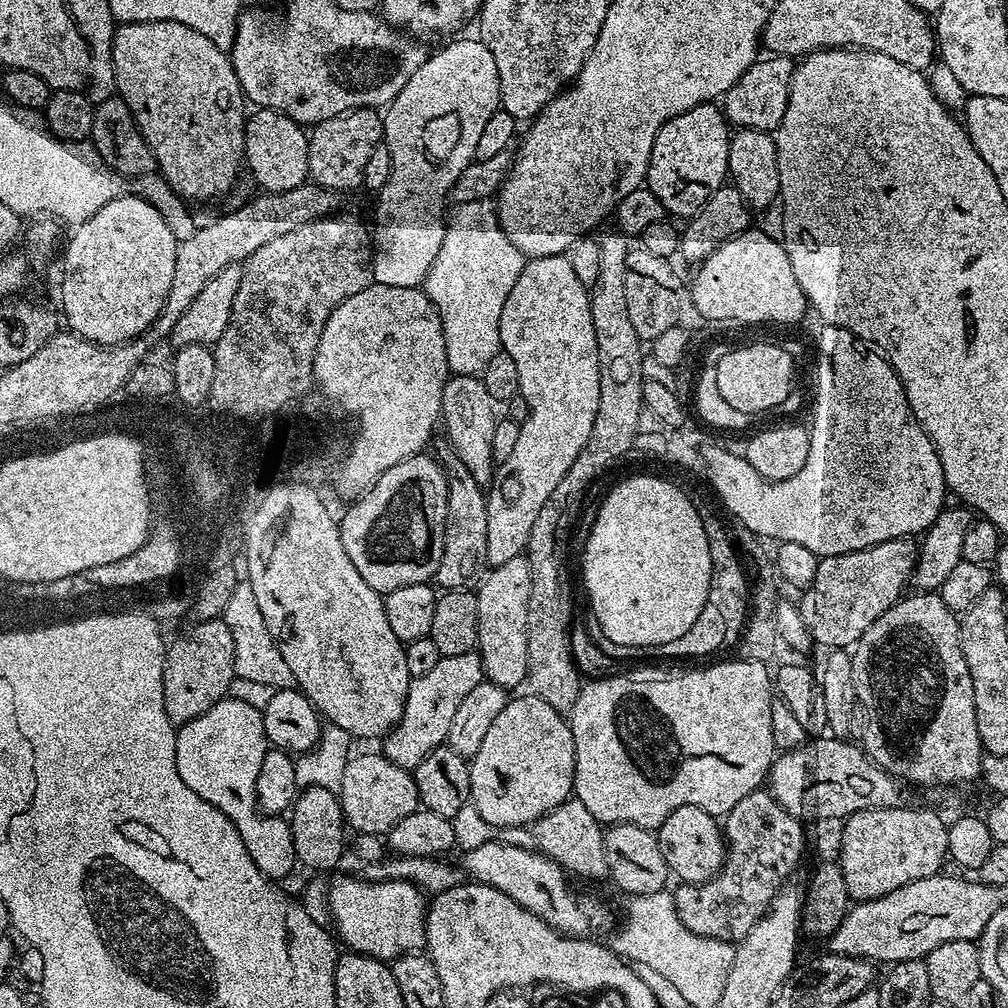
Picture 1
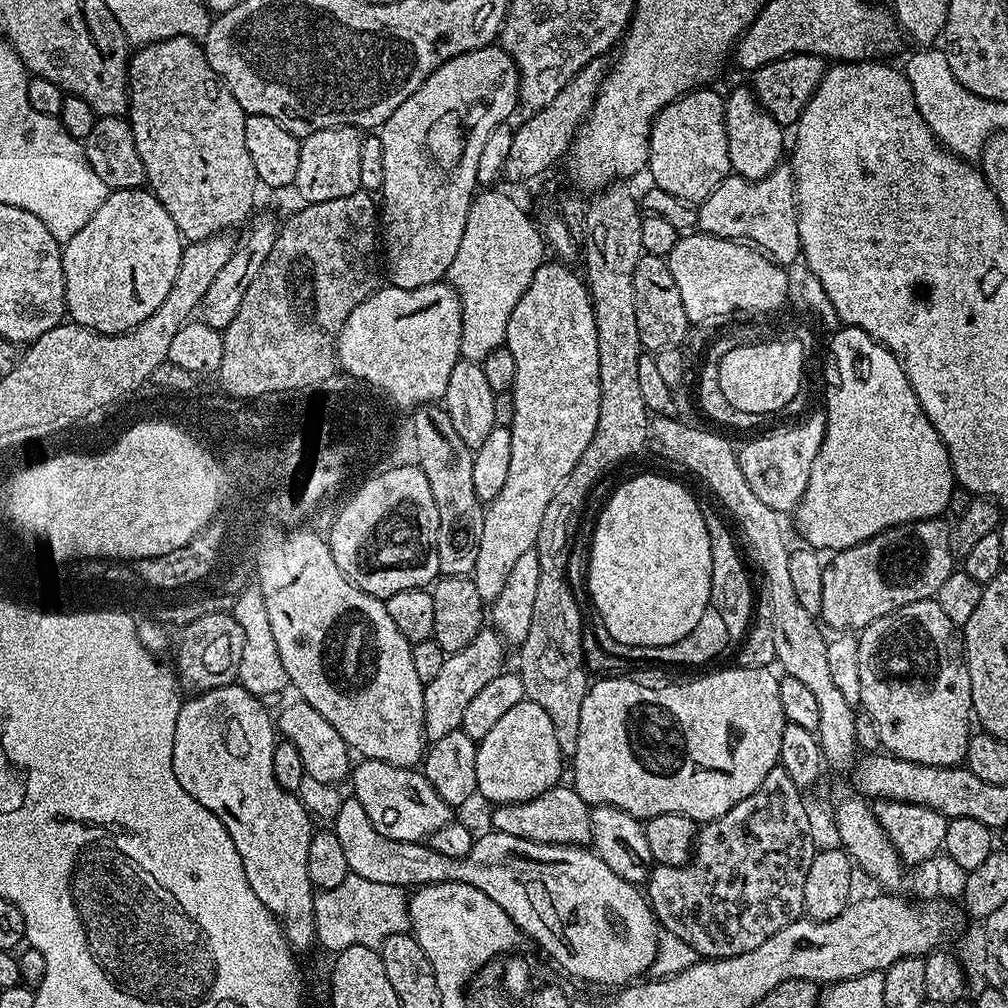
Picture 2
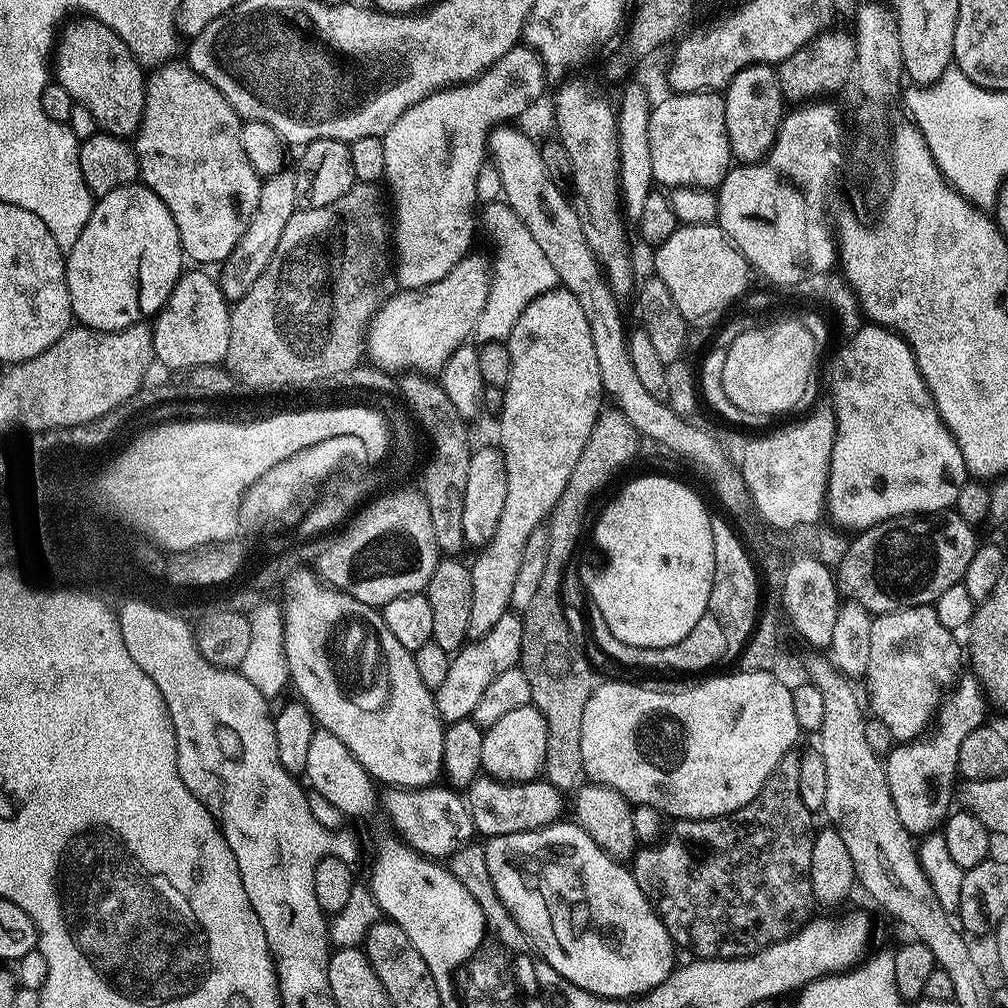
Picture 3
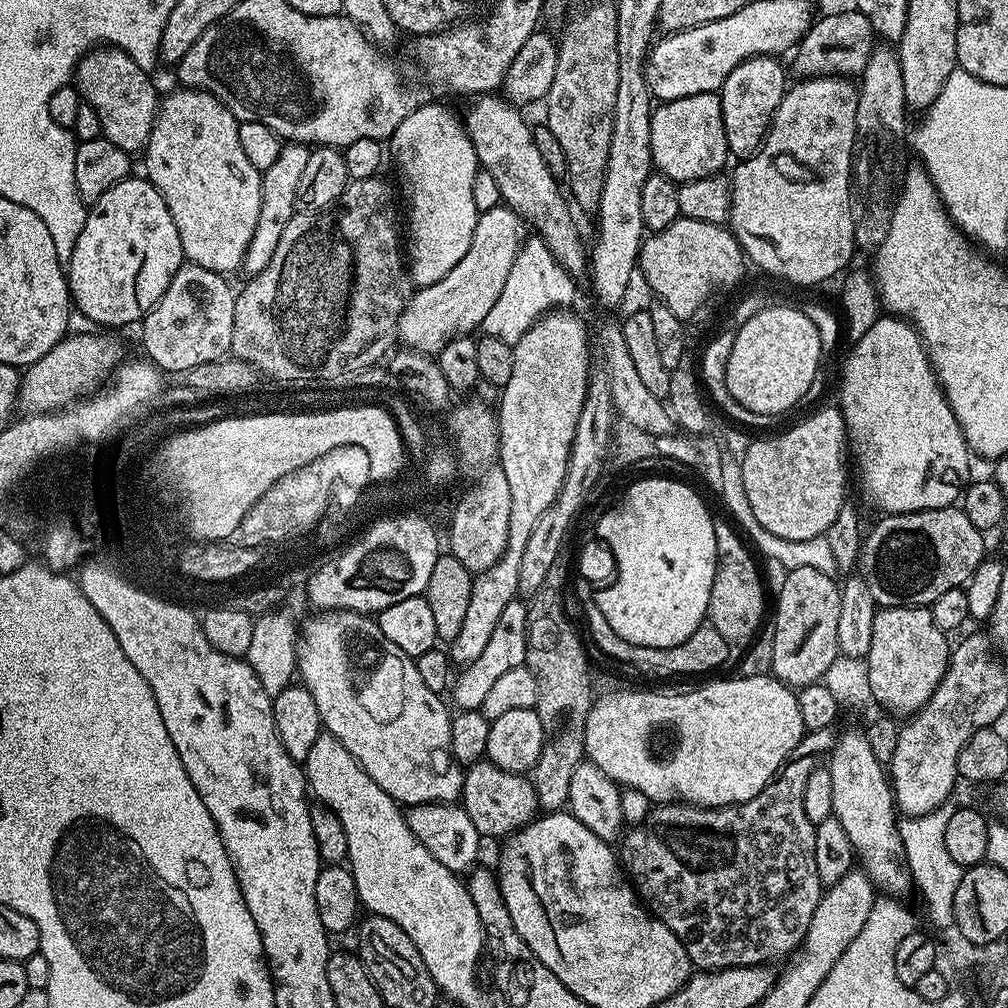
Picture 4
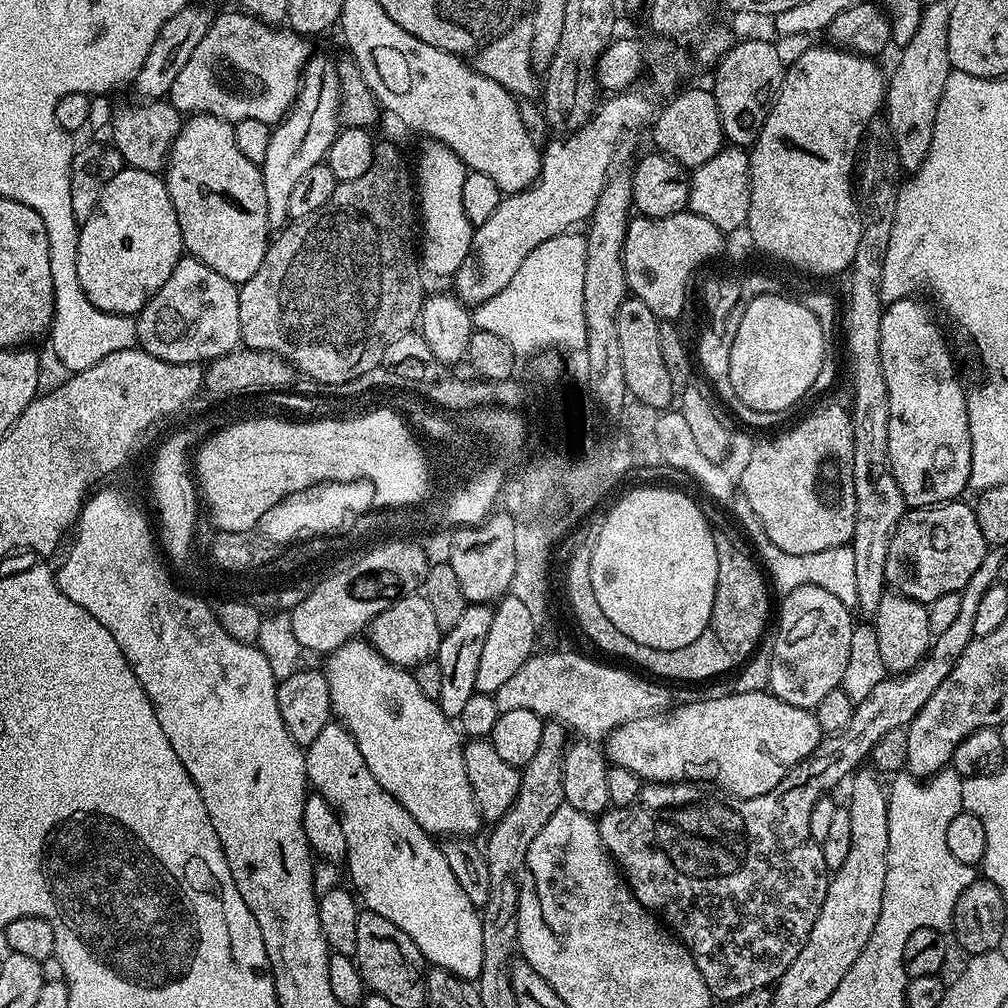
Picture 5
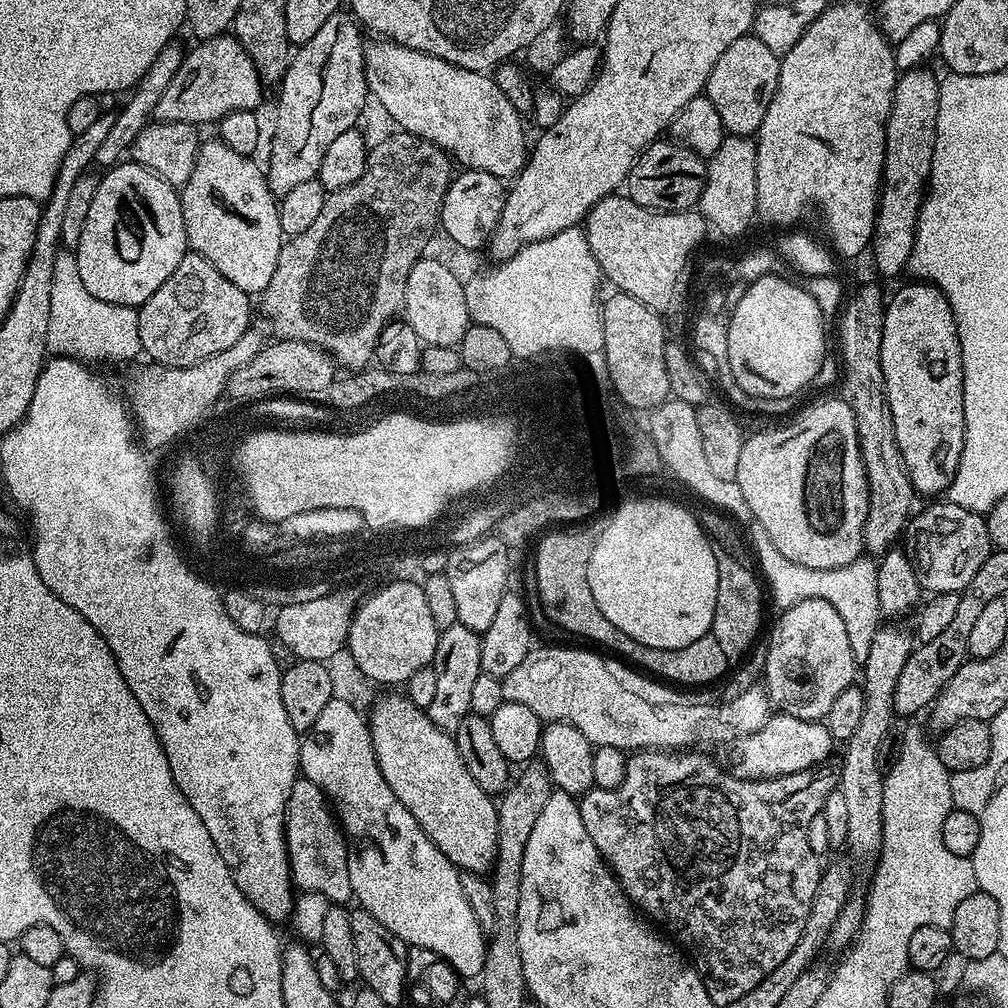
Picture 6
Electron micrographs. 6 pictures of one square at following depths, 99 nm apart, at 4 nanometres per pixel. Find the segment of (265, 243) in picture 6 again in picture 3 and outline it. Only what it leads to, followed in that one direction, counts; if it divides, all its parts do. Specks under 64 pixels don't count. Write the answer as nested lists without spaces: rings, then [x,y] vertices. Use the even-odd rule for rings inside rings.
[[[176,63],[161,64],[147,77],[144,86],[144,113],[142,114],[140,129],[136,131],[134,137],[136,160],[140,164],[139,179],[145,188],[149,188],[151,192],[158,194],[158,198],[162,198],[166,210],[170,210],[170,214],[174,218],[174,226],[178,226],[180,248],[183,250],[185,257],[189,261],[197,260],[200,263],[197,265],[200,266],[208,266],[204,264],[216,266],[232,253],[234,246],[238,246],[242,234],[246,234],[246,226],[250,226],[250,218],[258,210],[258,194],[260,193],[262,177],[256,173],[254,166],[250,166],[250,158],[246,158],[246,150],[242,150],[242,138],[240,137],[242,121],[240,115],[232,109],[230,102],[206,78],[198,75],[193,68],[188,67],[187,63]]]

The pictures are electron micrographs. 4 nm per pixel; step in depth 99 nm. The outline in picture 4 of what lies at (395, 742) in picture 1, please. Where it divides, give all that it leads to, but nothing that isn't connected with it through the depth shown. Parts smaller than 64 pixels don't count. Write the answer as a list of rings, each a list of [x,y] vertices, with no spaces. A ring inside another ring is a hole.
[[[517,598],[502,610],[502,618],[498,618],[498,626],[494,626],[494,634],[490,634],[490,642],[486,642],[486,650],[474,658],[474,662],[463,665],[455,677],[450,689],[450,700],[457,709],[465,712],[475,712],[486,702],[486,694],[494,687],[496,680],[506,670],[523,668],[526,664],[526,626],[528,625],[528,606],[523,599]]]

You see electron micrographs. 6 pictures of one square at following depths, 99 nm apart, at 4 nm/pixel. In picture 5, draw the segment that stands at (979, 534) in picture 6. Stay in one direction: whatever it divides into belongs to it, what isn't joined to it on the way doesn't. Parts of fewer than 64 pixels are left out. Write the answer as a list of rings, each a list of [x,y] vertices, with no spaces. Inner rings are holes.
[[[964,502],[929,504],[927,508],[909,507],[905,511],[904,517],[896,523],[896,530],[886,554],[884,579],[889,589],[911,600],[918,600],[925,606],[931,604],[934,598],[942,598],[942,594],[963,591],[973,577],[974,570],[981,565],[990,545],[979,530],[973,505],[968,502],[960,503]]]

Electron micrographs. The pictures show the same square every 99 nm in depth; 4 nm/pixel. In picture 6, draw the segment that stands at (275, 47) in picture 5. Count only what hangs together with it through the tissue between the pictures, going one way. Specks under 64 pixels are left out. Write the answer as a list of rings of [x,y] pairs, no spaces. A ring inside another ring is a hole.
[[[235,35],[210,37],[196,45],[197,48],[187,49],[182,66],[178,66],[178,74],[170,78],[170,86],[166,86],[162,98],[158,98],[155,119],[166,124],[186,122],[197,126],[215,125],[234,110],[250,112],[259,109],[266,88],[250,54],[246,54]]]

